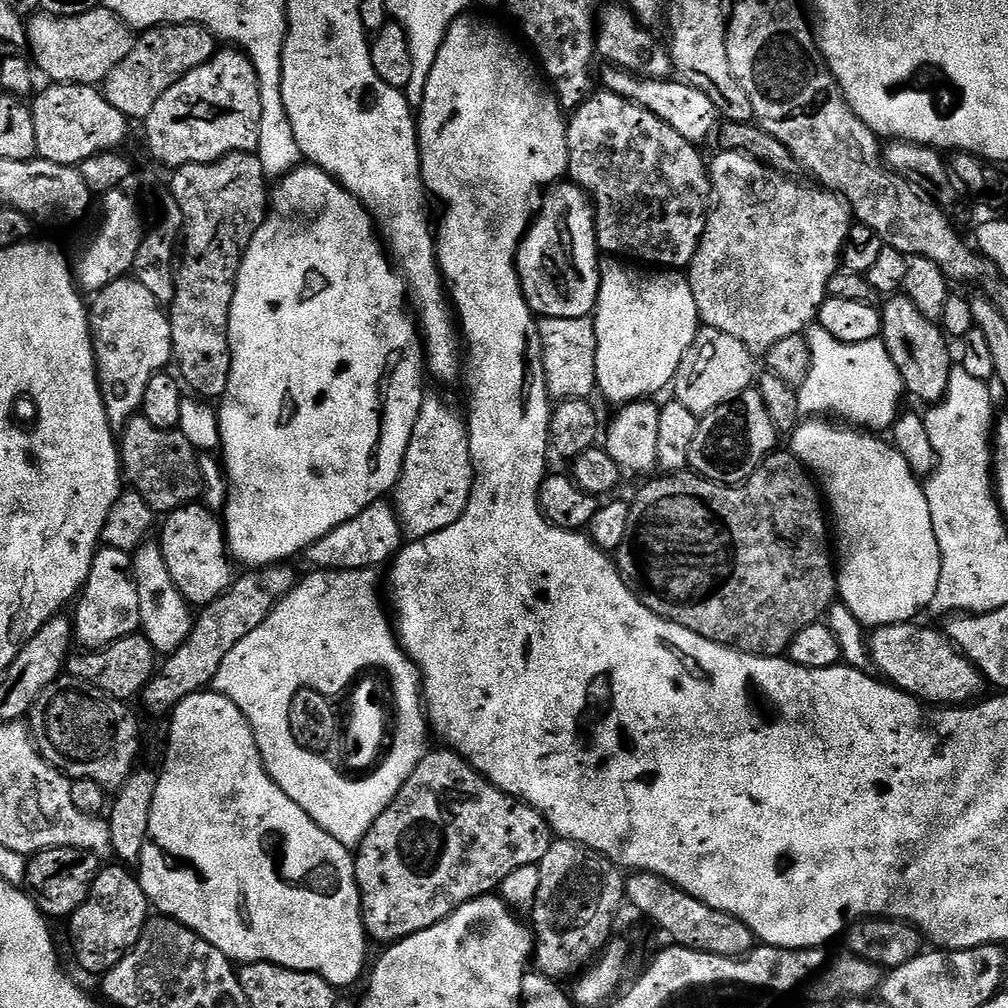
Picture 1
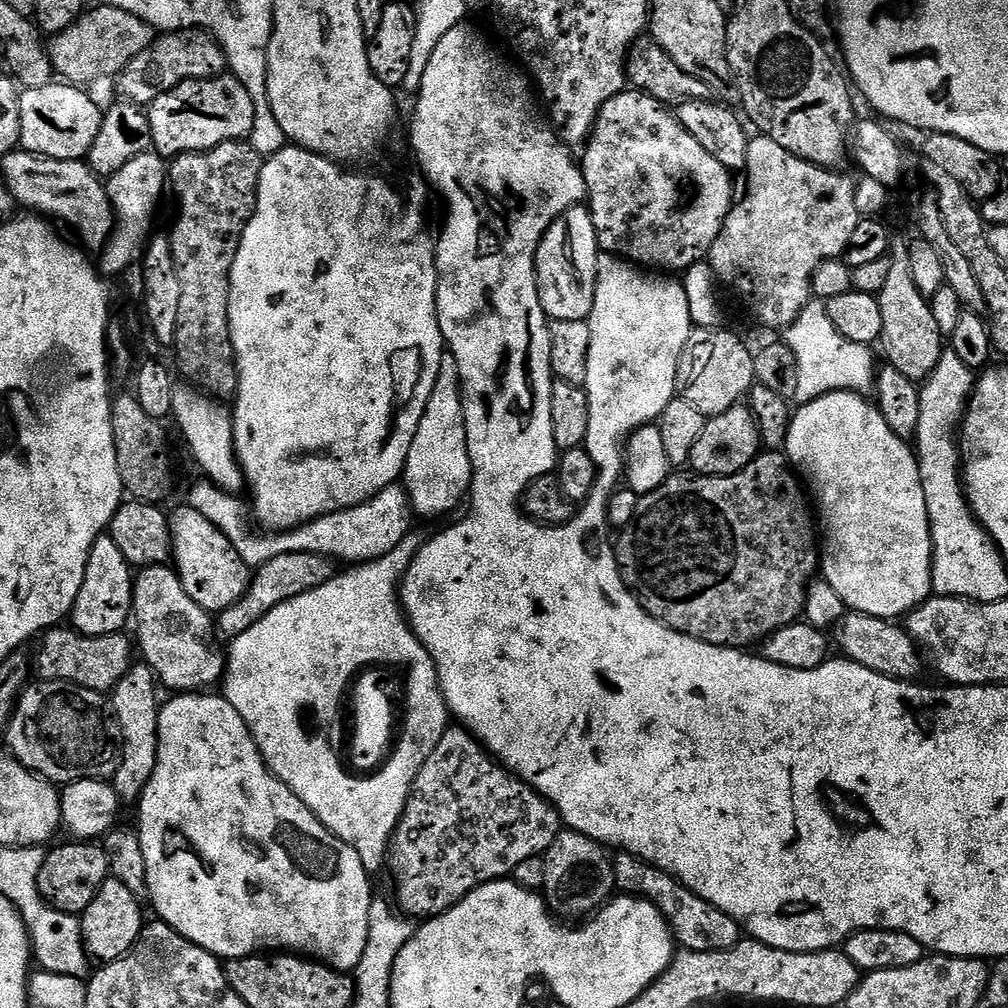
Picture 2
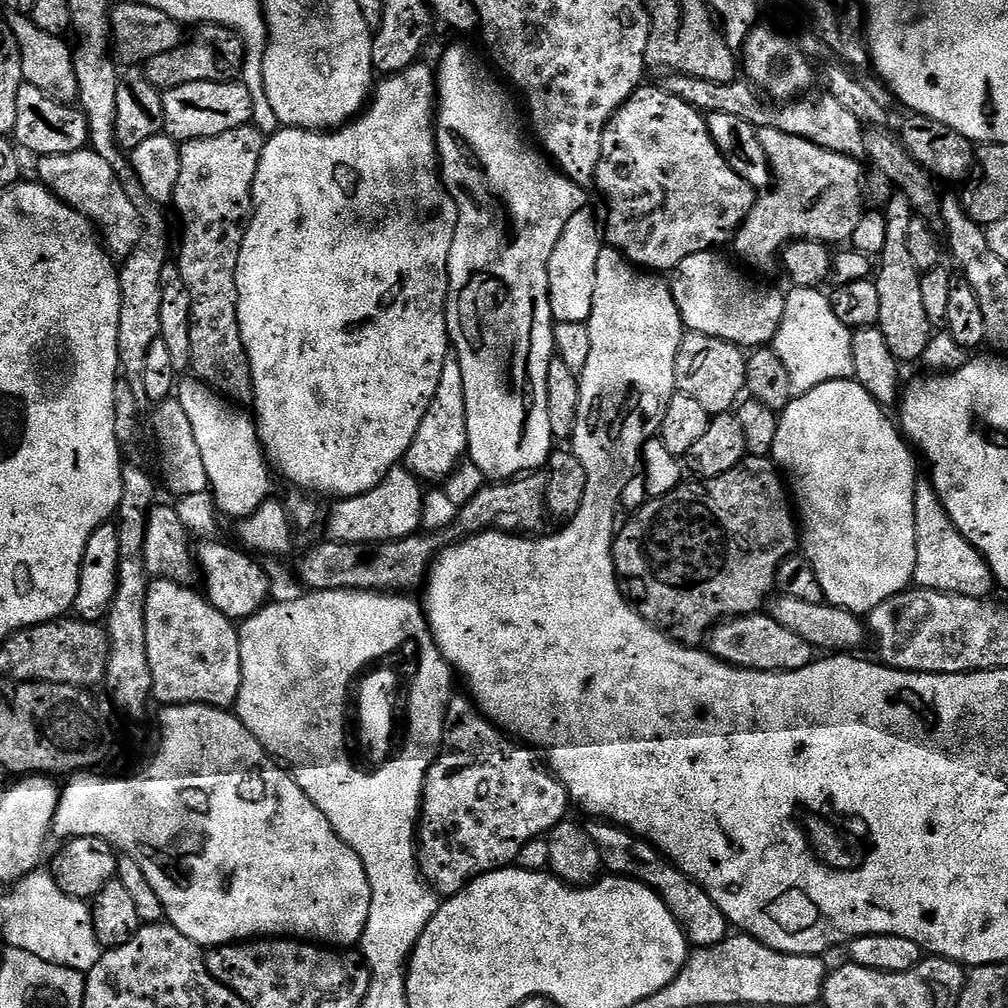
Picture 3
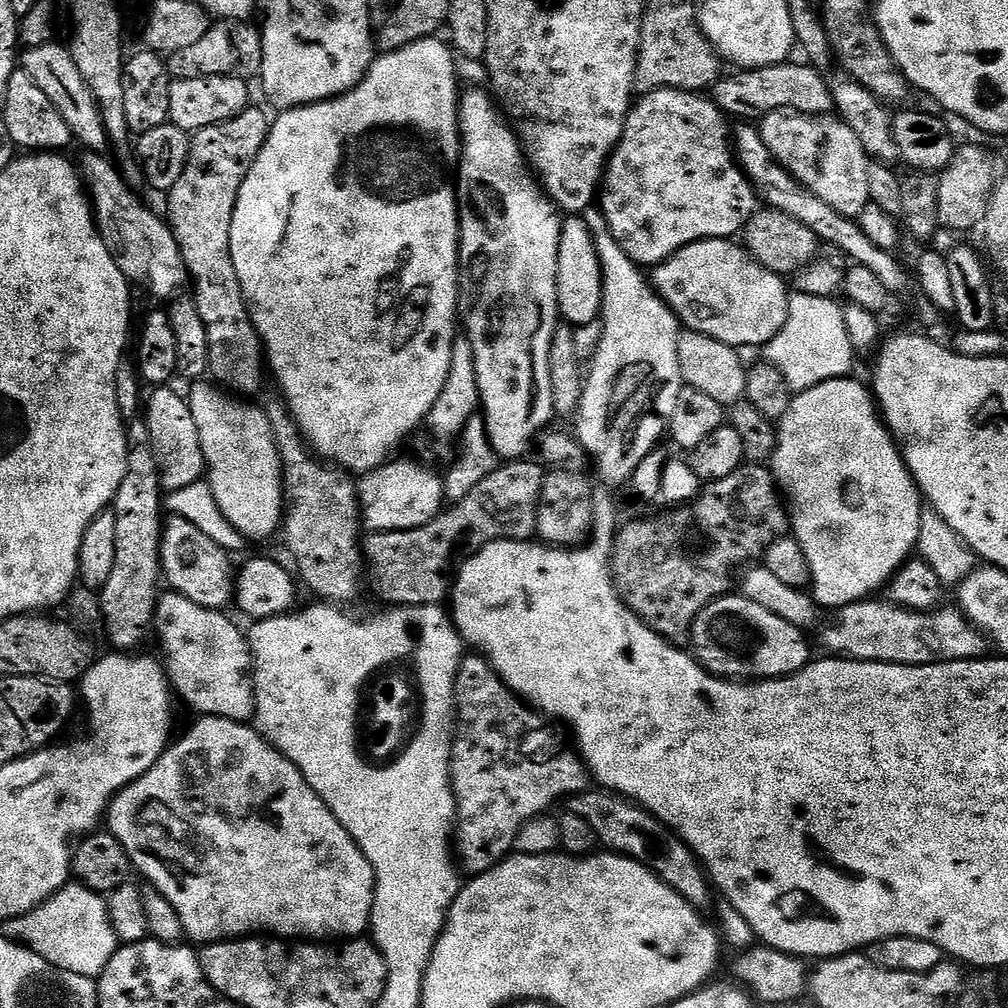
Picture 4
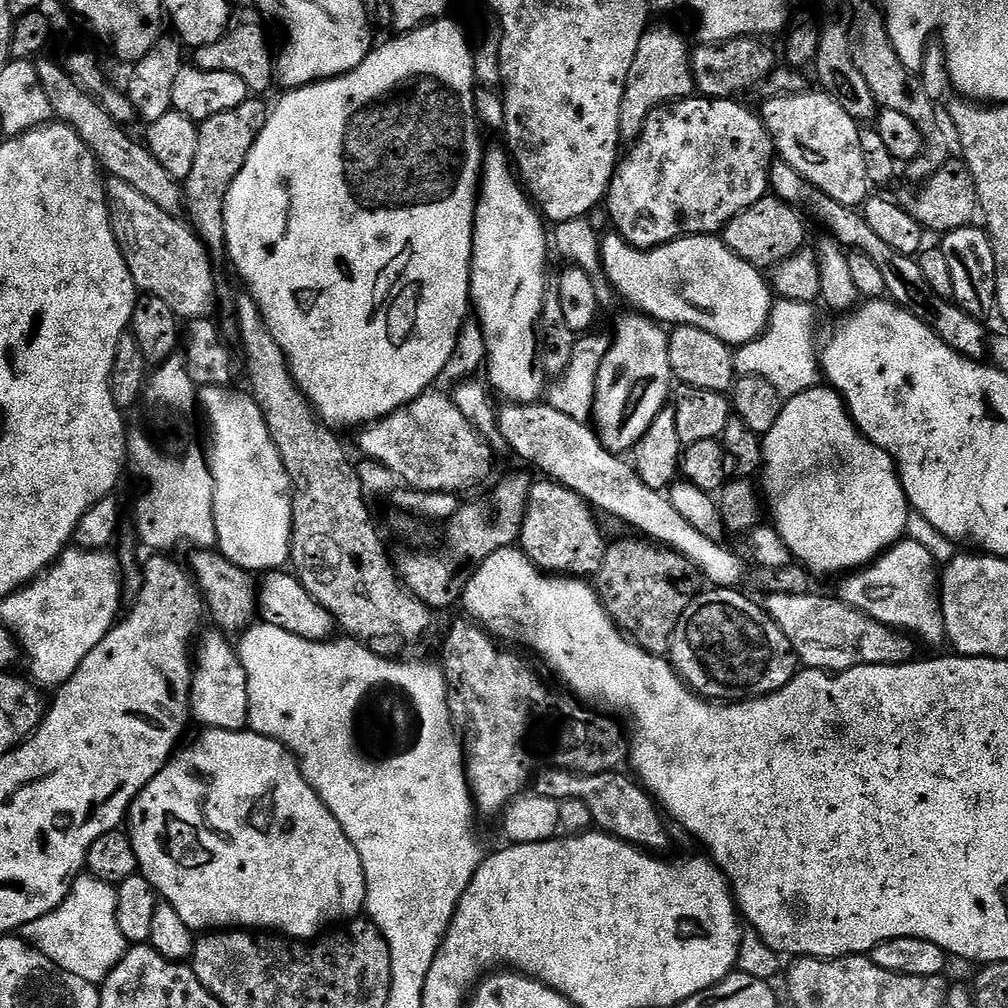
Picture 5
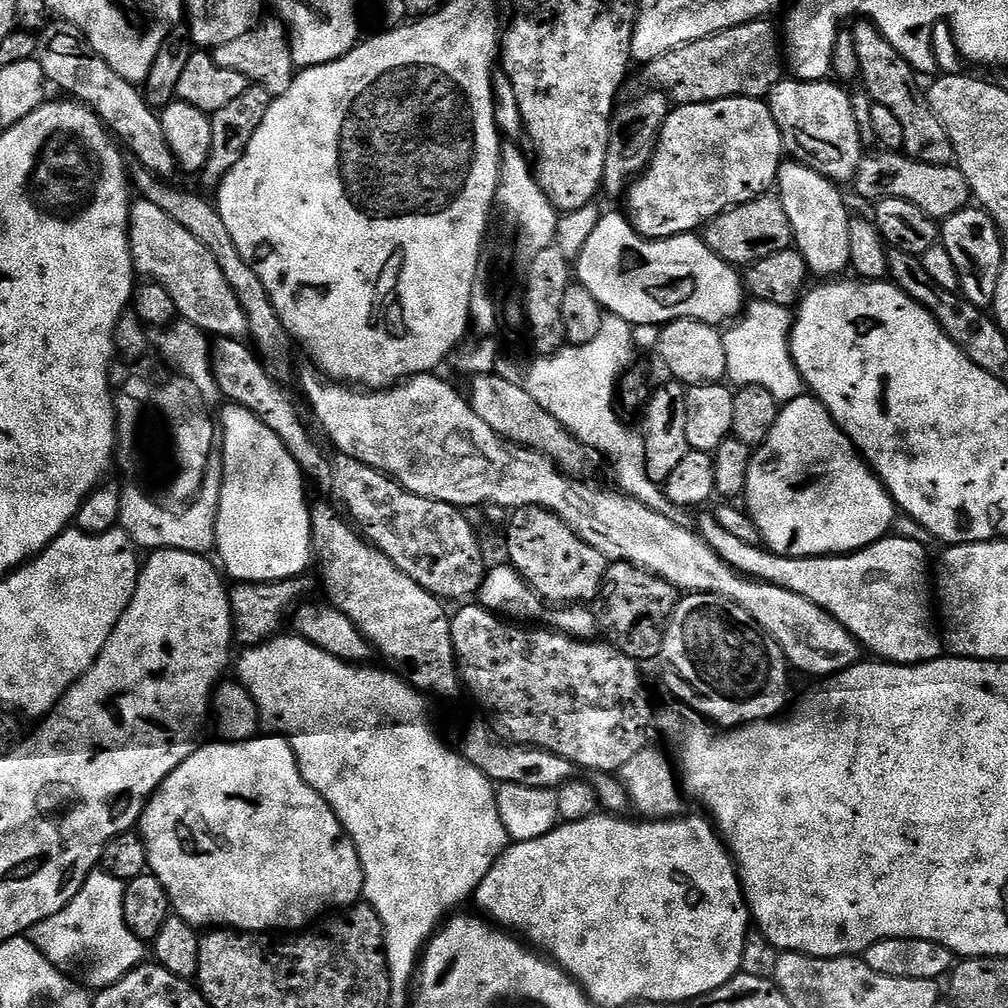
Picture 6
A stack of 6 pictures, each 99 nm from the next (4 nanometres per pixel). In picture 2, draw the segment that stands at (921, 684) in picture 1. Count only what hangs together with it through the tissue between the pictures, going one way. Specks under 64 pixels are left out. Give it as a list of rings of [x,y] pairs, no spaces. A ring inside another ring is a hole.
[[[849,611],[844,619],[839,624],[835,625],[834,633],[836,632],[836,640],[834,636],[834,644],[841,648],[843,655],[847,659],[852,660],[856,664],[866,666],[866,670],[874,670],[883,676],[892,676],[896,680],[911,680],[917,679],[916,675],[920,672],[920,664],[922,665],[922,656],[918,651],[916,644],[912,641],[911,636],[903,627],[899,628],[899,623],[891,620],[879,620],[877,616],[870,614],[862,614],[861,612]]]

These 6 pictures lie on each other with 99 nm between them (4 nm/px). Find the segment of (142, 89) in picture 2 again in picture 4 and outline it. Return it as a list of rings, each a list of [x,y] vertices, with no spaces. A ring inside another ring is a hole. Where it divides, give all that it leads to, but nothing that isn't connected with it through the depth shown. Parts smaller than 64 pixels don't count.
[[[224,18],[209,27],[206,38],[186,46],[167,57],[168,73],[177,80],[210,78],[211,76],[239,76],[256,78],[262,66],[262,32],[244,18]]]

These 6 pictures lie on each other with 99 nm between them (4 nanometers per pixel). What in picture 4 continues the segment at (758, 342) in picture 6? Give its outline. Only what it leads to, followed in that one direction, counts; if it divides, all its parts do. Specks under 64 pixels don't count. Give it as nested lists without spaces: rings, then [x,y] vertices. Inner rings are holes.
[[[796,292],[788,298],[788,317],[786,322],[780,325],[780,331],[771,337],[768,344],[767,363],[772,364],[786,378],[789,388],[793,393],[805,392],[808,388],[818,386],[827,380],[843,380],[849,375],[852,368],[852,356],[854,349],[850,342],[850,334],[846,334],[846,322],[844,321],[844,309],[835,299],[827,296],[815,296],[814,294],[802,294]]]

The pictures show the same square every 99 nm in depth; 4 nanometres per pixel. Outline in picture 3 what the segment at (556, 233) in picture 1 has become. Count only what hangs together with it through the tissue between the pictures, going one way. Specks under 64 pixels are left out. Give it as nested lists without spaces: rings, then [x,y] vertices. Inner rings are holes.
[[[586,206],[565,220],[562,238],[554,246],[548,267],[548,293],[550,310],[555,323],[582,323],[587,325],[594,306],[595,271],[602,247],[602,228],[598,216]]]

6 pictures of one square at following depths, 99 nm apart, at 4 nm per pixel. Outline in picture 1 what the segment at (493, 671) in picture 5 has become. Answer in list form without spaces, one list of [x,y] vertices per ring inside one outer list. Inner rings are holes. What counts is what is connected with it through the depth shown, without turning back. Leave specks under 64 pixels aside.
[[[440,746],[437,752],[429,750],[425,752],[422,762],[418,762],[418,766],[414,766],[414,774],[410,774],[410,778],[406,778],[402,790],[398,790],[392,805],[376,819],[374,826],[370,826],[366,838],[355,849],[356,881],[360,887],[360,905],[364,911],[364,930],[373,941],[381,940],[381,945],[384,946],[404,940],[407,936],[413,936],[422,930],[430,930],[430,926],[442,922],[466,902],[476,900],[479,896],[495,893],[501,882],[510,878],[510,874],[514,874],[514,870],[522,870],[522,866],[531,864],[539,866],[542,858],[546,858],[546,850],[550,850],[553,839],[552,828],[541,812],[534,810],[534,806],[530,806],[525,800],[519,800],[498,790],[482,773],[476,768],[471,768],[468,761],[462,759],[451,748]]]

